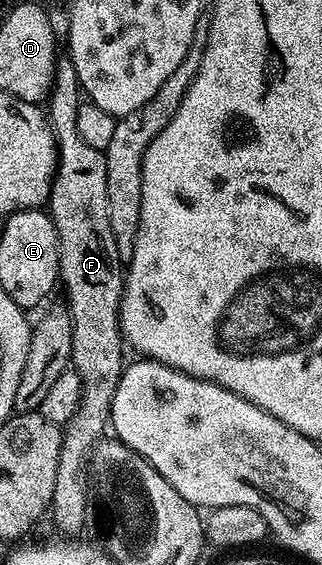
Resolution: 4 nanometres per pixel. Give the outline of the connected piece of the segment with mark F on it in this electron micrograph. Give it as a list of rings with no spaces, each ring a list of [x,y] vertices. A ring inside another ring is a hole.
[[[63,55],[55,62],[55,78],[51,83],[51,93],[45,102],[47,124],[55,136],[55,178],[51,180],[51,196],[49,212],[51,221],[57,231],[59,240],[59,275],[61,285],[67,288],[67,305],[72,327],[72,349],[70,364],[80,379],[83,380],[83,394],[79,400],[77,411],[68,419],[64,426],[61,455],[58,459],[57,479],[55,480],[54,499],[51,504],[51,516],[56,527],[67,537],[78,536],[82,528],[86,528],[88,483],[90,468],[87,459],[94,452],[100,440],[93,435],[93,425],[108,428],[111,420],[111,404],[117,391],[119,376],[124,371],[123,349],[125,338],[119,328],[119,304],[123,298],[123,282],[125,265],[119,256],[119,248],[113,235],[113,227],[109,223],[109,199],[107,198],[107,159],[102,149],[89,147],[81,134],[77,132],[77,111],[81,104],[79,76],[73,67],[70,56]]]

